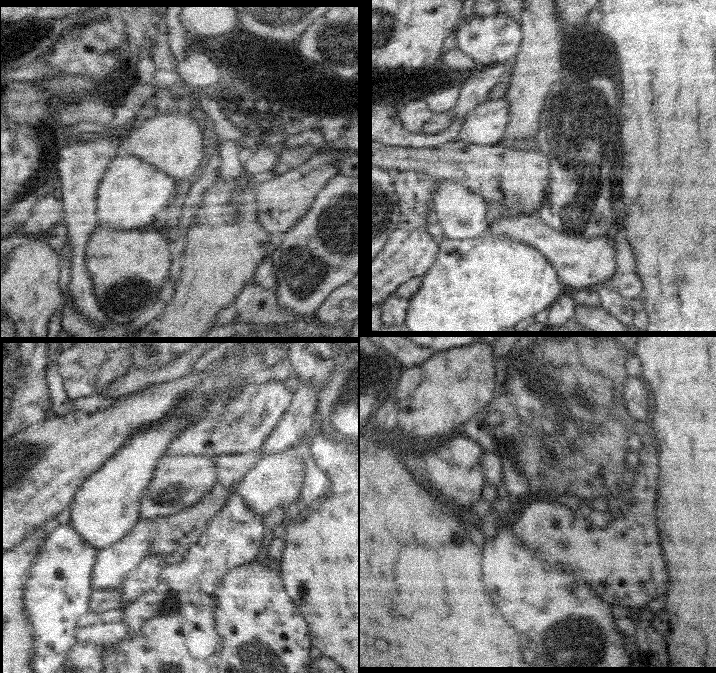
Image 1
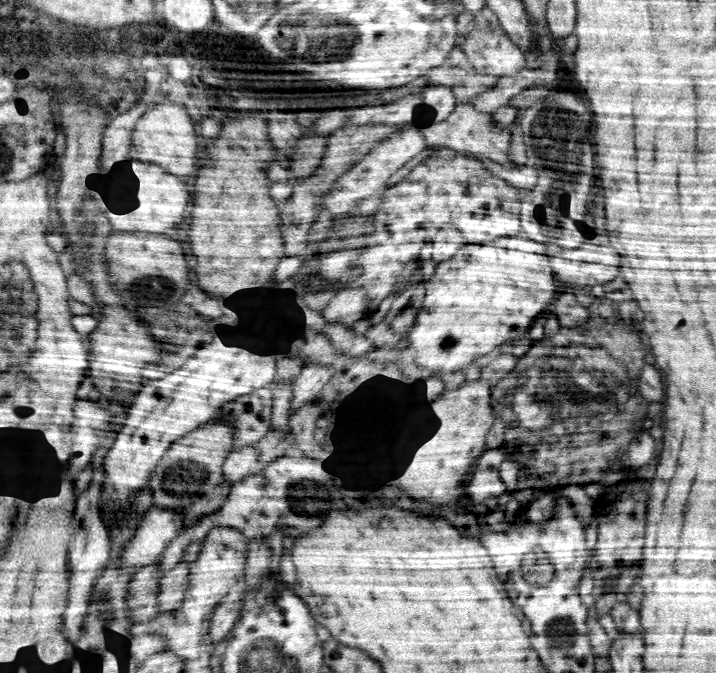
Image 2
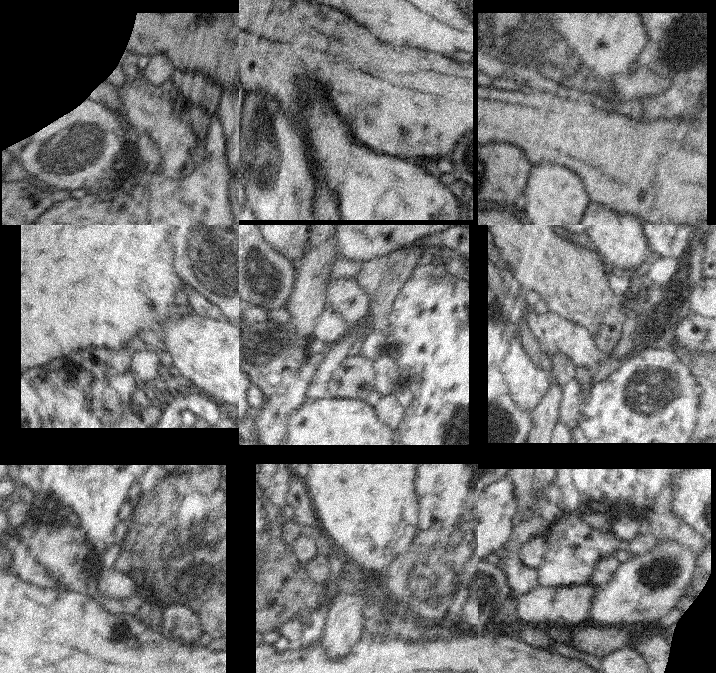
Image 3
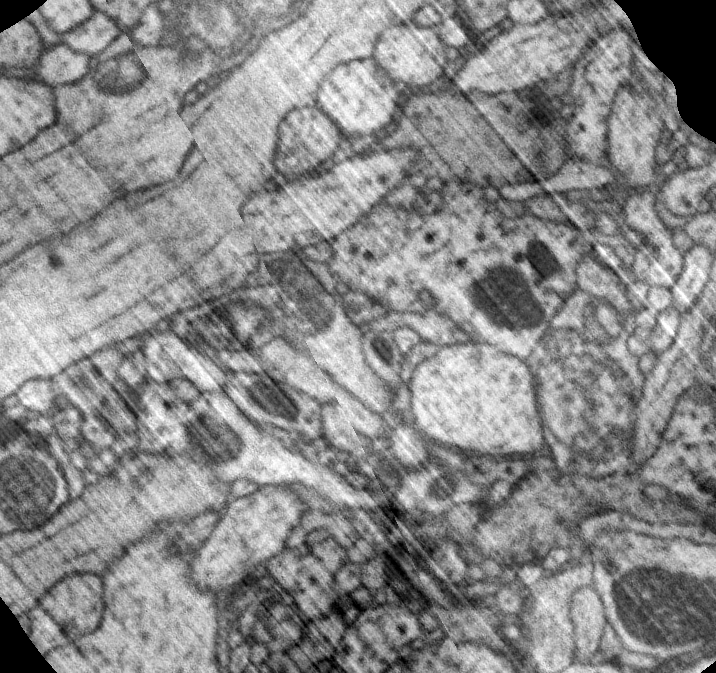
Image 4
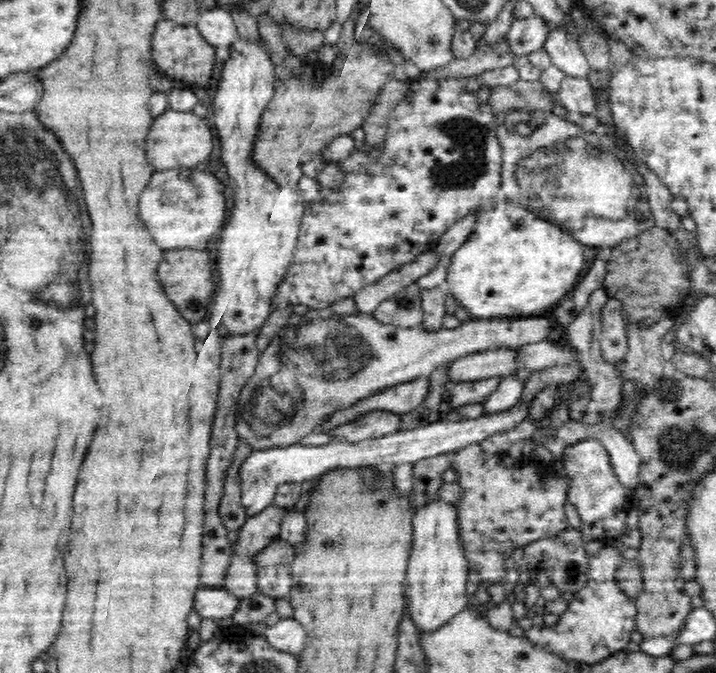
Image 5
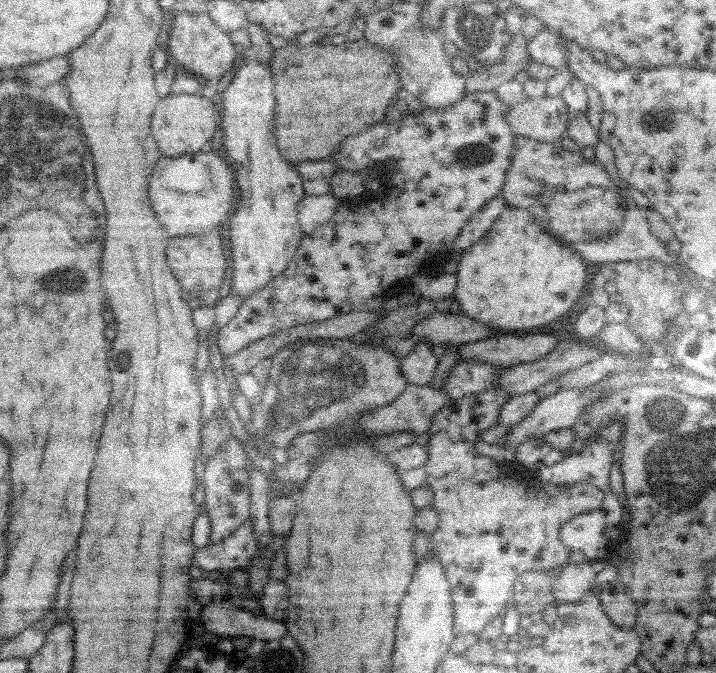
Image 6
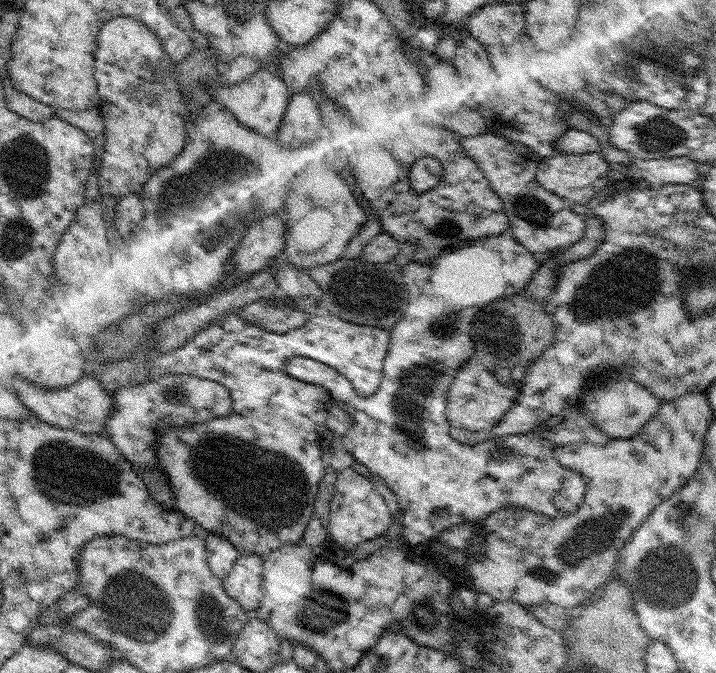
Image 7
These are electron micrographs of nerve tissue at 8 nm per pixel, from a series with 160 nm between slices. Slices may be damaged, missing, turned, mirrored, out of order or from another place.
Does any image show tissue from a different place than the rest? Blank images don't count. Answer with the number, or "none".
7

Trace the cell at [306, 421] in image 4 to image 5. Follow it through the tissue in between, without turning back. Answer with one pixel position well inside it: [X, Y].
[378, 424]

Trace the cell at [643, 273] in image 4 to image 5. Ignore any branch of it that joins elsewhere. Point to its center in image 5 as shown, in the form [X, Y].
[525, 36]

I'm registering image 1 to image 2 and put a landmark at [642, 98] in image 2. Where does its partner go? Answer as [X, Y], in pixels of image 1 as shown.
[674, 58]

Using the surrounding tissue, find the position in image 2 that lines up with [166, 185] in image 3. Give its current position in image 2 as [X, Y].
[261, 563]

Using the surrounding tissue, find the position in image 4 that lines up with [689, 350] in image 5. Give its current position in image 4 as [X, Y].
[523, 597]

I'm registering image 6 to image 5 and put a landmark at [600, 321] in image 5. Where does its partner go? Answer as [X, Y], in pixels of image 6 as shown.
[593, 339]

